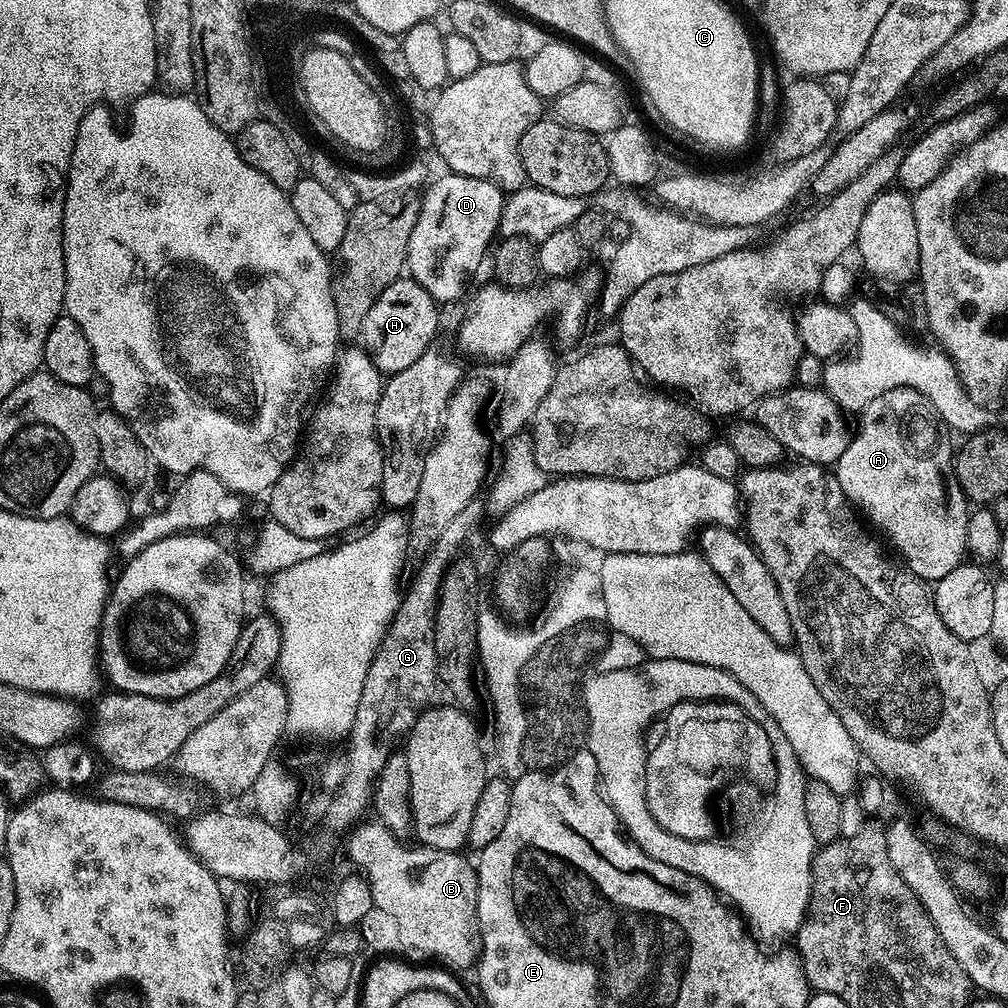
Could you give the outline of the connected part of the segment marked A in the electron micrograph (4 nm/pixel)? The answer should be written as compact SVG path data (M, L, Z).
M913 388L886 390L870 398L870 402L860 409L858 419L860 421L854 424L854 435L849 439L846 450L842 450L842 458L838 458L834 465L838 486L842 486L849 504L872 519L873 529L881 528L892 539L893 546L904 555L903 563L909 572L925 582L946 578L950 570L965 563L968 552L966 526L970 511L970 501L956 480L954 444L952 446L948 437L948 425L936 413L932 403Z

